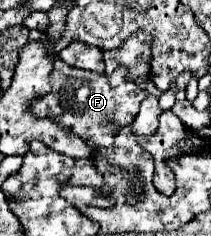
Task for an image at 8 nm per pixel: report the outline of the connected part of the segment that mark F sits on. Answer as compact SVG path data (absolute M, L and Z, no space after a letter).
M55 58L53 74L49 74L51 92L45 94L45 98L37 98L37 102L33 102L33 114L37 114L37 118L53 118L53 122L69 128L91 148L111 146L117 130L133 122L139 112L139 104L145 98L145 92L139 90L139 86L125 76L125 68L115 70L107 78L105 74L73 68L61 58Z

